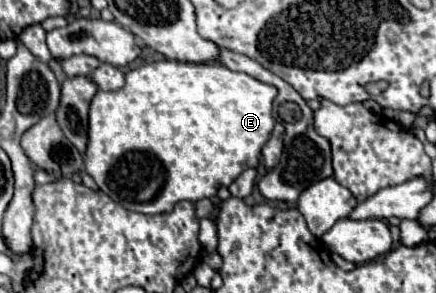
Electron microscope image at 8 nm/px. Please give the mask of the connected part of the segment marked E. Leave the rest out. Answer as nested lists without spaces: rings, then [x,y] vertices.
[[[155,61],[149,65],[143,65],[139,69],[133,69],[125,75],[125,85],[117,91],[97,91],[97,95],[91,101],[89,109],[89,139],[87,139],[87,151],[85,151],[85,169],[87,173],[95,179],[97,187],[109,195],[113,201],[121,203],[129,211],[137,213],[169,213],[179,201],[199,201],[203,197],[215,197],[219,191],[219,185],[229,187],[237,175],[245,167],[257,167],[259,157],[261,157],[261,147],[269,139],[275,119],[271,115],[273,109],[273,99],[277,95],[277,89],[271,85],[265,85],[247,73],[237,73],[227,69],[221,63],[185,63],[181,61]]]

